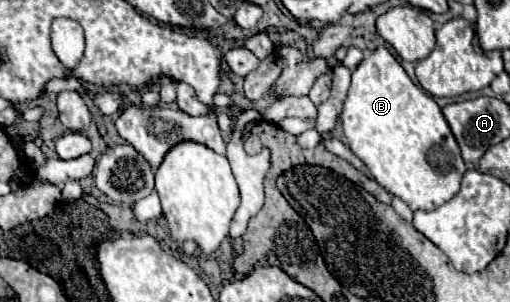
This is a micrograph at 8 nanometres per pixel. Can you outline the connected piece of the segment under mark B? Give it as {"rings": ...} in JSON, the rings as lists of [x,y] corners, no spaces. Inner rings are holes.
{"rings":[[[381,46],[373,50],[353,72],[345,108],[341,112],[341,122],[351,152],[367,166],[371,178],[379,182],[391,196],[401,198],[413,212],[435,210],[459,192],[459,184],[467,168],[461,158],[461,150],[455,144],[451,128],[443,118],[437,102],[421,86],[415,86],[411,82],[407,72],[387,48]]]}

